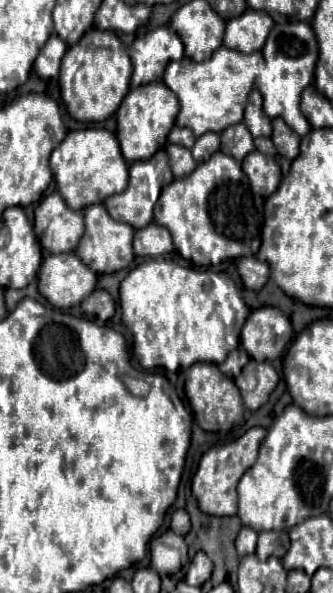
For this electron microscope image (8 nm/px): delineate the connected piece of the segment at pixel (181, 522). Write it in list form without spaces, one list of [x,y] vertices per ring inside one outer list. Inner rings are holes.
[[[176,510],[172,514],[172,522],[170,522],[170,530],[184,536],[190,532],[190,518],[188,518],[188,512],[186,510]]]

